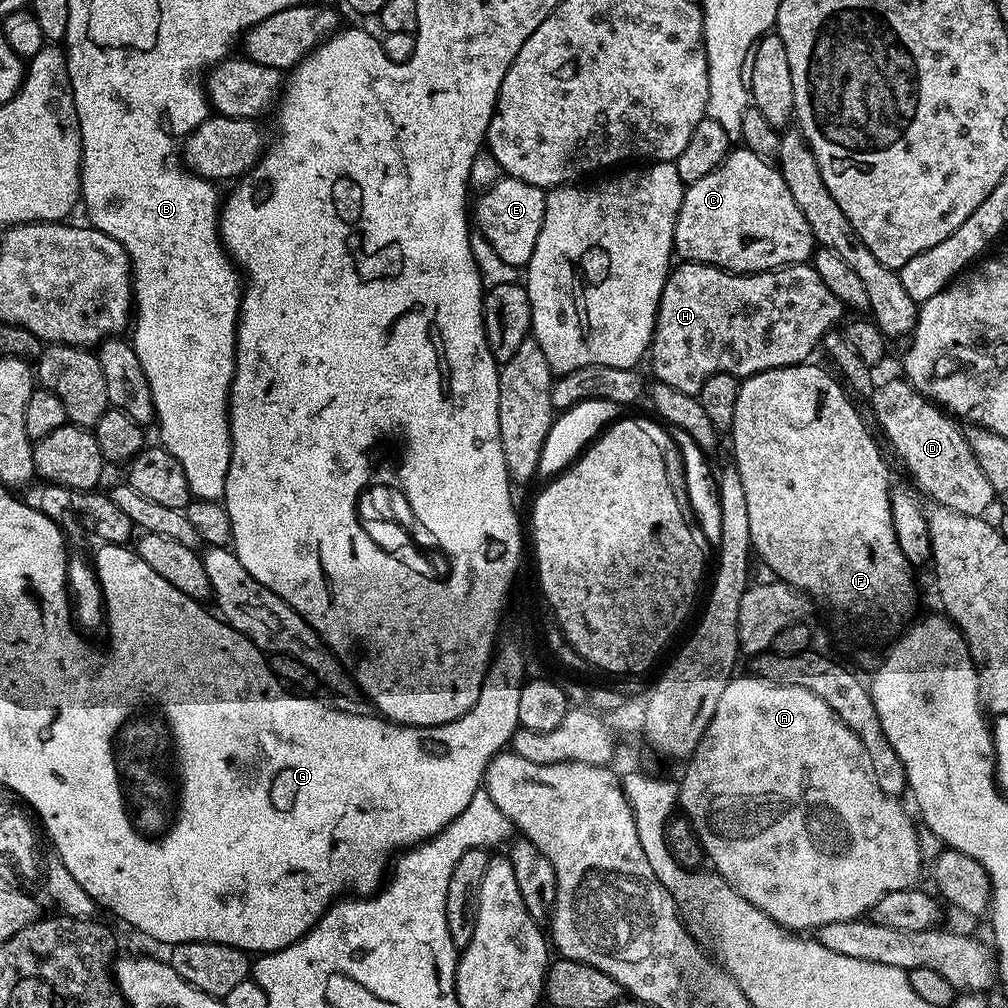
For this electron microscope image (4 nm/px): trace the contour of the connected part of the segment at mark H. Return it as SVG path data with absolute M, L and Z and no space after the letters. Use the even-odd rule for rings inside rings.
M680 262L669 271L660 295L656 332L650 349L652 372L659 383L674 386L674 390L682 390L682 394L699 397L702 382L714 374L743 378L805 363L811 357L808 355L821 347L824 335L845 319L844 315L846 309L842 301L826 290L826 282L818 278L815 268L808 262L747 274L730 272L712 264Z

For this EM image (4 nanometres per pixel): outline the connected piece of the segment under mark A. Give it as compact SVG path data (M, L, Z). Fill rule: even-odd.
M755 674L740 675L733 675L726 690L722 690L722 698L718 698L714 718L710 718L698 746L688 757L688 769L685 770L684 777L679 777L678 780L679 807L682 812L684 808L693 830L700 835L700 844L704 847L705 854L712 859L711 867L716 875L721 876L734 890L738 890L738 894L742 894L746 902L758 906L760 912L765 912L770 918L774 918L776 924L789 930L818 930L821 925L829 922L863 917L876 905L878 898L894 890L913 887L917 883L916 875L920 872L920 864L922 865L921 833L916 832L907 810L900 805L901 801L895 796L887 796L878 786L872 769L872 756L858 734L854 734L854 730L850 730L850 726L846 726L842 718L838 718L838 714L834 714L834 710L830 710L830 706L826 706L822 698L818 698L818 694L797 684L765 680Z

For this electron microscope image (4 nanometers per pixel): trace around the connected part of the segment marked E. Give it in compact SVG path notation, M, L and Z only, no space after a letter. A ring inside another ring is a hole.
M505 175L496 181L491 188L481 191L474 200L474 224L479 235L494 246L494 254L502 258L502 262L510 262L517 270L523 269L530 262L530 254L534 254L534 242L538 242L538 230L542 230L544 217L545 189L530 186L513 176Z

